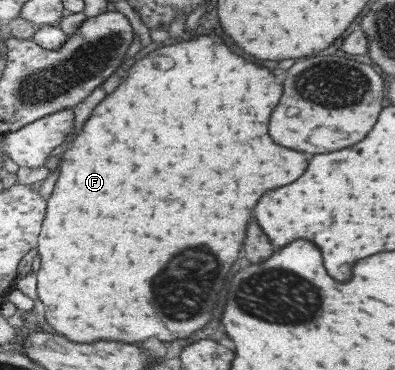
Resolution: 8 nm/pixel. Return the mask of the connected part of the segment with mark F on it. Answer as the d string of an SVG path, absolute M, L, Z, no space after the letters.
M201 35L193 41L183 41L171 45L167 49L159 49L149 57L137 61L129 77L119 85L115 93L111 93L101 105L98 105L87 121L85 129L79 133L75 143L65 153L65 163L61 165L61 177L57 181L57 189L53 197L48 199L48 211L42 226L38 253L41 257L38 269L38 294L44 304L46 322L57 329L67 339L75 343L93 343L101 339L115 339L125 343L139 343L151 337L161 341L177 341L191 337L195 331L205 327L219 309L223 291L227 289L229 273L233 263L239 259L241 249L245 245L247 227L251 223L251 215L257 207L257 201L279 187L295 183L307 169L313 155L305 155L287 147L277 145L269 135L269 119L273 109L281 103L283 85L279 85L273 73L261 65L249 63L247 59L235 55L229 45L213 35Z

